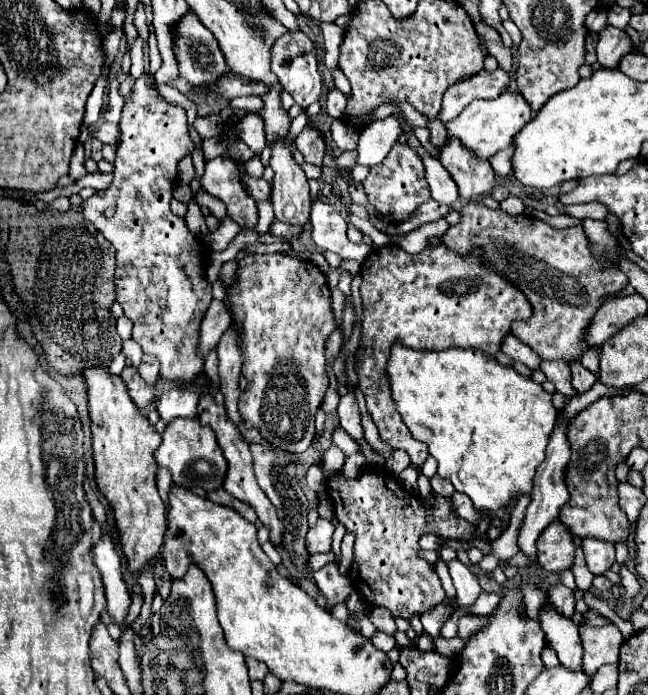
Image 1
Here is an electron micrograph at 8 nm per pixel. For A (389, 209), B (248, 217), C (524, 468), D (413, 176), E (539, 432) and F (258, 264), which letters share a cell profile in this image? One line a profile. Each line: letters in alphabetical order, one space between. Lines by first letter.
A D
B
C E
F

